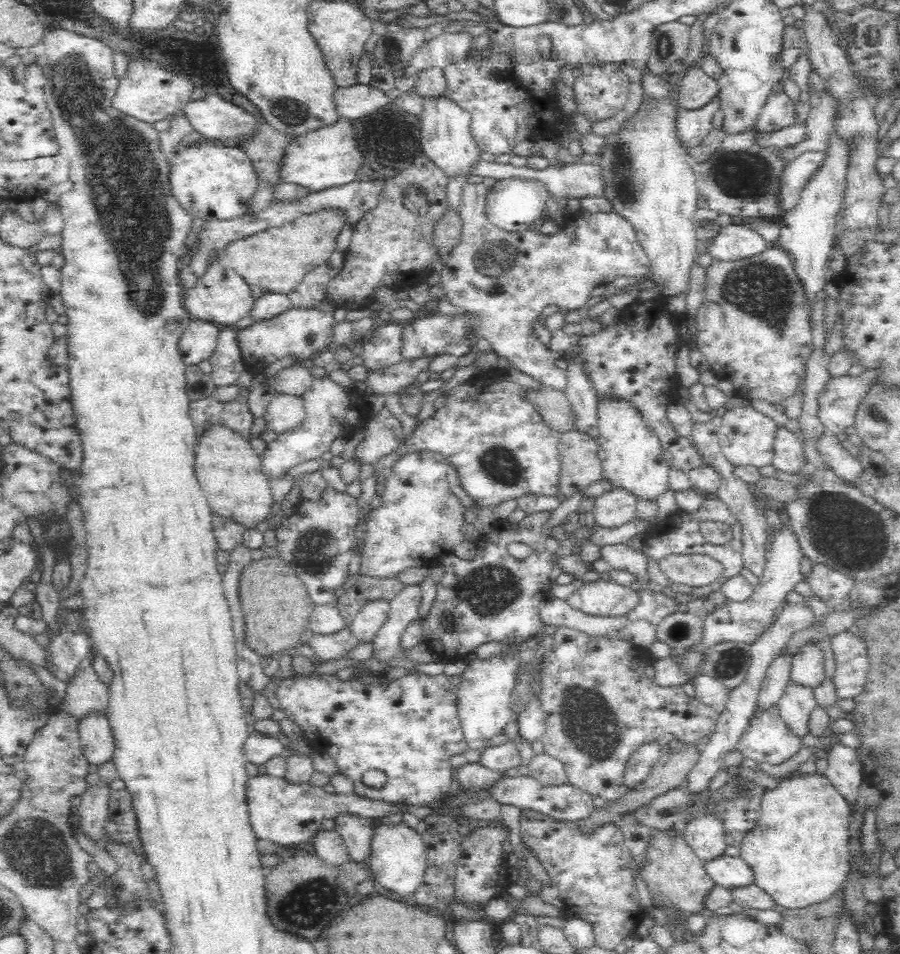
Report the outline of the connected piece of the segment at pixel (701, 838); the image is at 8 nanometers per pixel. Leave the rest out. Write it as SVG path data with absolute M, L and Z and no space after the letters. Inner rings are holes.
M700 814L685 826L684 840L694 854L706 864L726 852L725 832L714 815Z

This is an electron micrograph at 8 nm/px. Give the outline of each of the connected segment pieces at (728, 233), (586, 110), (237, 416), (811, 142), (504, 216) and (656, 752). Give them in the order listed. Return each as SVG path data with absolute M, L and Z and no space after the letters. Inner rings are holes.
M732 223L721 227L709 254L718 260L740 260L768 250L768 242L754 231L753 225Z
M614 65L584 66L578 67L573 75L575 76L573 90L579 114L592 122L618 118L623 114L624 104L630 96L628 88L632 82L624 70L618 70Z
M238 386L238 396L234 400L228 402L220 402L212 396L191 401L189 406L189 413L195 426L195 433L197 436L197 443L205 438L210 431L216 427L224 427L226 430L234 431L235 434L240 435L246 443L252 440L252 422L254 422L254 413L250 410L249 399L250 389L248 386Z
M814 72L808 76L808 96L810 97L810 113L807 122L805 141L785 150L785 156L790 160L800 156L802 152L818 151L826 149L828 134L833 129L835 118L834 101L824 91L822 80Z
M506 178L497 181L490 188L485 213L492 225L508 232L522 233L530 224L534 224L536 219L544 216L545 204L550 197L550 191L543 180Z
M655 738L655 740L642 744L634 753L630 754L626 760L624 771L627 787L632 788L632 786L640 784L648 776L648 773L663 755L662 747Z

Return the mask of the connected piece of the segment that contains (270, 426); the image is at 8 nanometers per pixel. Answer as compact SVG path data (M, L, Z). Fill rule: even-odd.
M278 395L272 402L266 407L263 418L265 419L266 430L272 430L276 434L282 434L283 432L292 430L294 427L304 422L306 416L306 409L304 401L299 396L290 395Z

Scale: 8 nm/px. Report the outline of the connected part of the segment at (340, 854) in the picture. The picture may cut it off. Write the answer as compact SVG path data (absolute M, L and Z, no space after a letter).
M321 828L314 834L310 842L314 845L316 857L328 866L338 868L349 861L347 846L335 829Z

